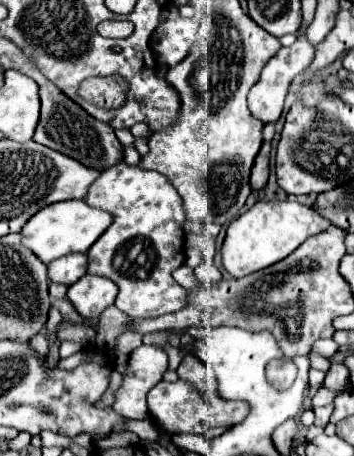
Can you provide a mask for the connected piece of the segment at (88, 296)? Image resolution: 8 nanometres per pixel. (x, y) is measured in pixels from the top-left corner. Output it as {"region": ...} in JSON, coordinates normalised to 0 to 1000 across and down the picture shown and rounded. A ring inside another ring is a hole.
{"region":[[[243,599],[209,625],[192,629],[192,656],[215,682],[243,700],[277,700],[282,686],[322,664],[333,625],[288,603]]]}

